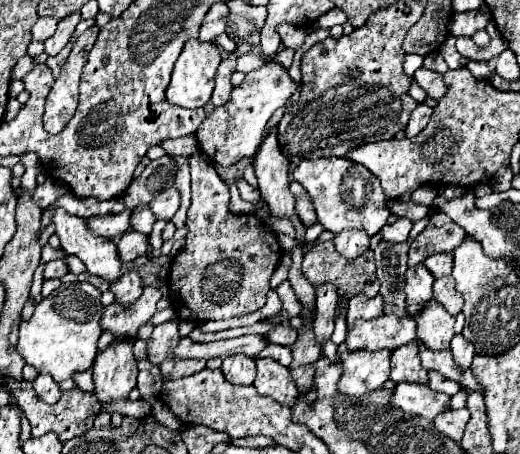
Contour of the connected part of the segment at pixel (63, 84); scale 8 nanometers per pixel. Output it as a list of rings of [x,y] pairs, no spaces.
[[[92,26],[74,42],[70,56],[64,62],[62,72],[56,78],[52,90],[46,98],[46,112],[43,114],[43,122],[46,132],[50,134],[60,132],[76,112],[80,74],[82,74],[86,56],[92,50],[94,40],[98,38],[98,32],[100,32],[100,28]]]

